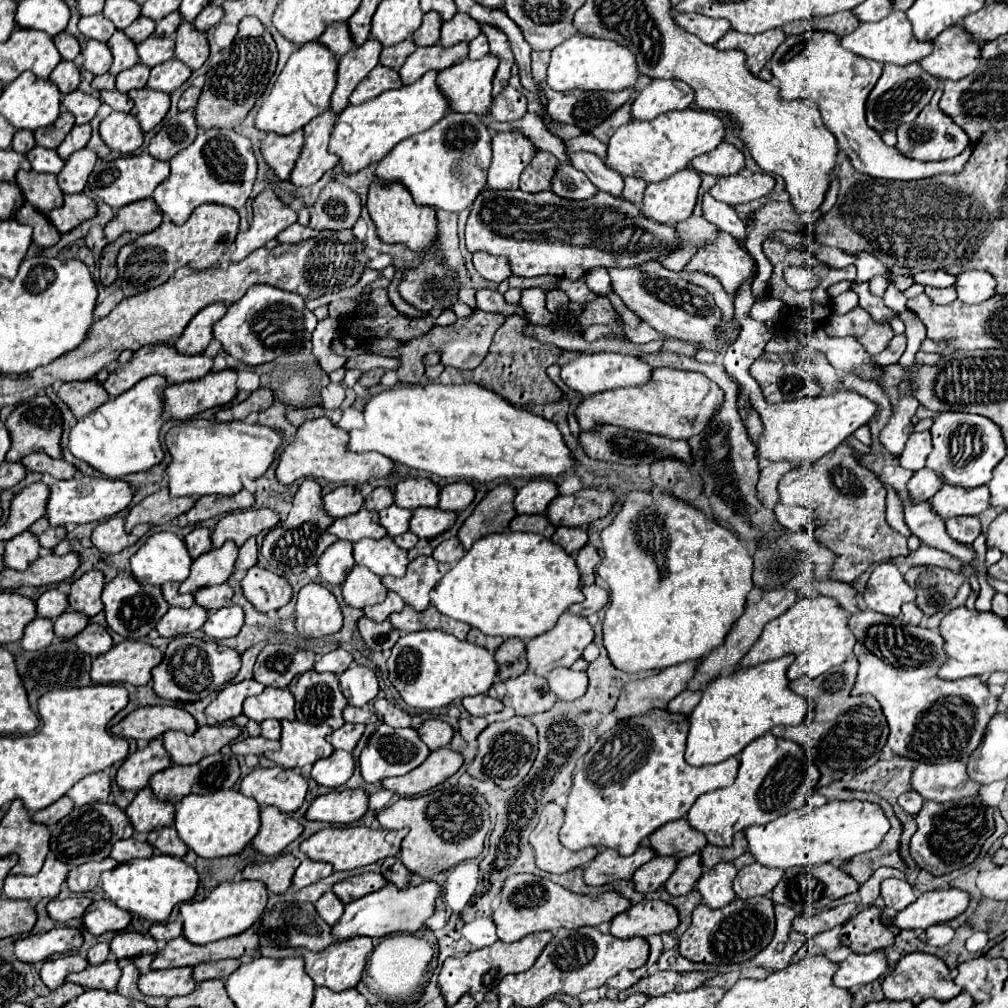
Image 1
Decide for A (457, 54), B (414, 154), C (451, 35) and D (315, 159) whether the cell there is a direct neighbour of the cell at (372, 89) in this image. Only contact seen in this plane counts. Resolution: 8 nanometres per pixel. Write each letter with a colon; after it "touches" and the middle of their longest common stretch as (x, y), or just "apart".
A: touches (400, 78)
B: apart
C: apart
D: apart

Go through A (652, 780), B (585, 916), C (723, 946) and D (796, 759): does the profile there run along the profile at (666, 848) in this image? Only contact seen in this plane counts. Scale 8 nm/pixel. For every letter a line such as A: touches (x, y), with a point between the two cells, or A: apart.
A: touches (664, 824)
B: apart
C: apart
D: touches (696, 830)

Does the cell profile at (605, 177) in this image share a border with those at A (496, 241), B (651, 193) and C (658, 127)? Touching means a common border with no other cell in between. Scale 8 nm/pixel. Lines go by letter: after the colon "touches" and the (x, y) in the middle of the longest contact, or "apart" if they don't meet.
A: touches (610, 193)
B: apart
C: touches (611, 169)

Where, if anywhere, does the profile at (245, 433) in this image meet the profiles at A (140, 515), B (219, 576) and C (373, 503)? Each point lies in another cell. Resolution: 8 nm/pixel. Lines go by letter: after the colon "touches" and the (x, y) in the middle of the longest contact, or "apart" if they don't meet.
A: touches (178, 496)
B: apart
C: apart

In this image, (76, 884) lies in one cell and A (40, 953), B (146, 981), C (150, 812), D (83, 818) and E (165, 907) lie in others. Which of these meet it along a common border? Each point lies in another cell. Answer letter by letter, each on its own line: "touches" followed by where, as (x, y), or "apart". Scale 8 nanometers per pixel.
A: apart
B: apart
C: apart
D: touches (89, 861)
E: touches (105, 871)

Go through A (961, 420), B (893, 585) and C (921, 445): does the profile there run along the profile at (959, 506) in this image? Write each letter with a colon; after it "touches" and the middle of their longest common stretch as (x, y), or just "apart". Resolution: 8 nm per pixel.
A: touches (963, 487)
B: apart
C: apart

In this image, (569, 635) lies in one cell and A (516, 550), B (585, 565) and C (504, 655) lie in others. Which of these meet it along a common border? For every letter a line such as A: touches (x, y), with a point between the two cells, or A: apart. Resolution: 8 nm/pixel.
A: touches (550, 628)
B: apart
C: touches (526, 656)

